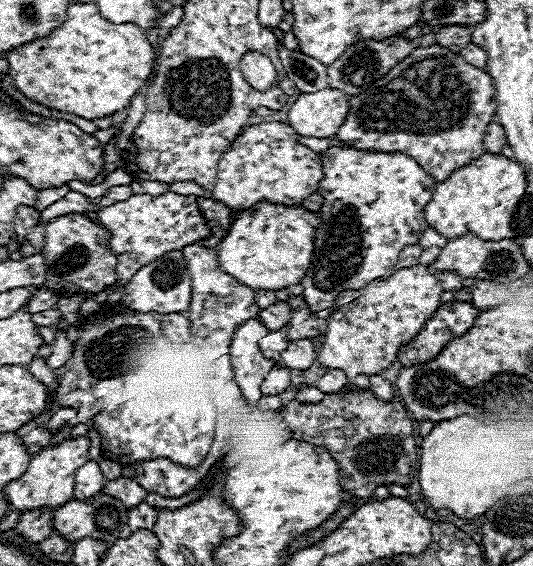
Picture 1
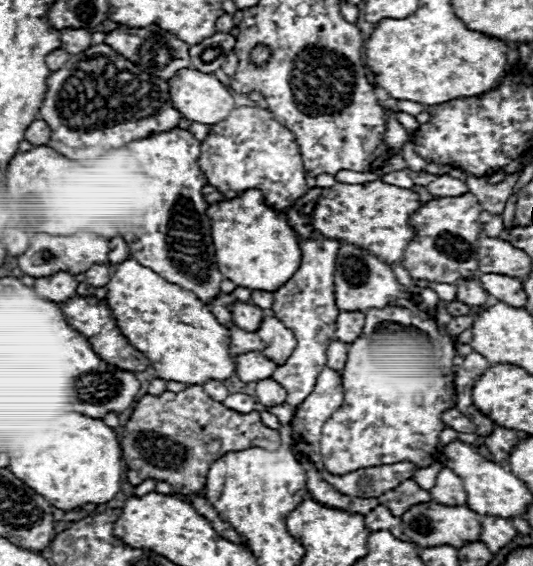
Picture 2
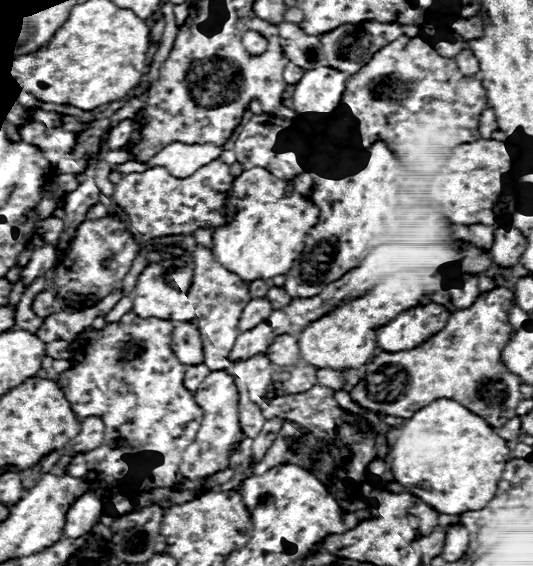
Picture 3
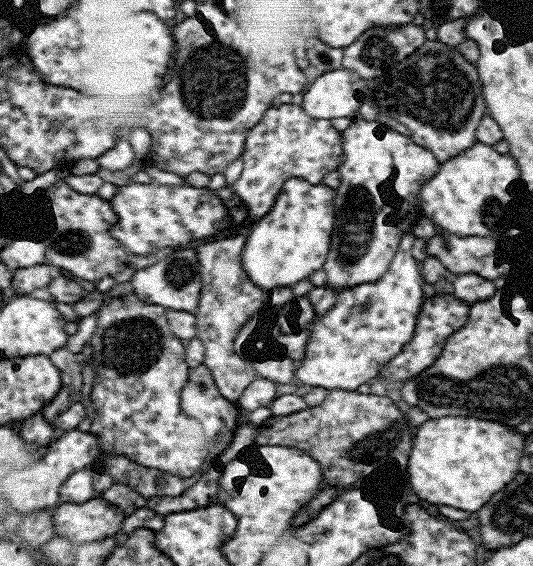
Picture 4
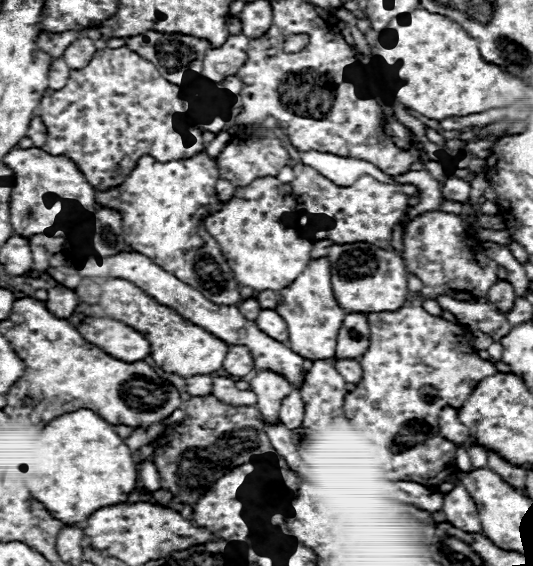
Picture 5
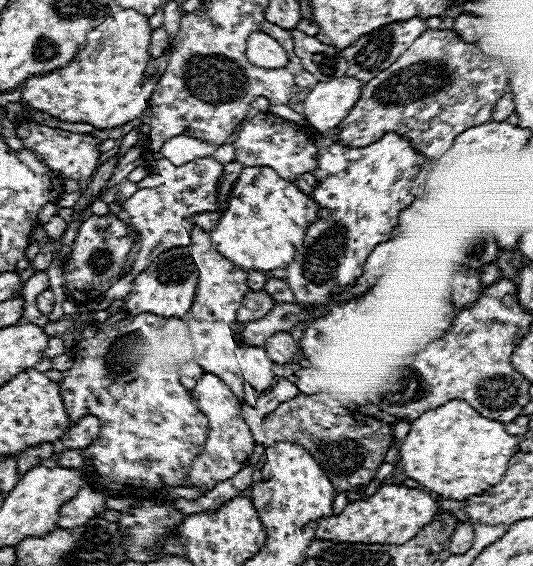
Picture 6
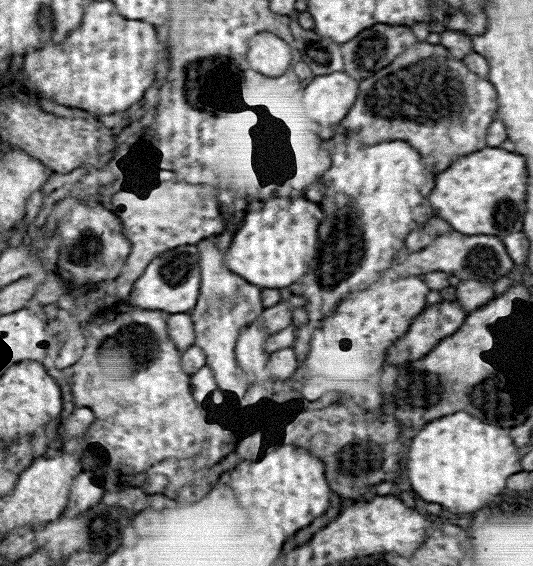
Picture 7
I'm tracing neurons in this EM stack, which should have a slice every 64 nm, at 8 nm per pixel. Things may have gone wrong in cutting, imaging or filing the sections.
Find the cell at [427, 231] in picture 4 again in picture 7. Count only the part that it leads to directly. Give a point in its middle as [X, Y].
[439, 228]

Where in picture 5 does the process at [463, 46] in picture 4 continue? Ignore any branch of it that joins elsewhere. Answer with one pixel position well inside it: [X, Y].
[57, 75]

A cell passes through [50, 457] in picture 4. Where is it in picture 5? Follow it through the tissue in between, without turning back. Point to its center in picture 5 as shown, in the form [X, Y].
[507, 518]

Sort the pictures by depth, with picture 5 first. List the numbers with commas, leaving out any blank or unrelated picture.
5, 3, 6, 7, 1, 2, 4

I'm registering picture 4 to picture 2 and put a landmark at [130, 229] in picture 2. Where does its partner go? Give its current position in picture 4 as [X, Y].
[405, 222]

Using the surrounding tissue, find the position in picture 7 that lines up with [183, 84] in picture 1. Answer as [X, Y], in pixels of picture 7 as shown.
[195, 78]

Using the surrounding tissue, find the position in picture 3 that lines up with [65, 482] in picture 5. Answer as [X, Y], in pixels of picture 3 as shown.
[459, 473]

